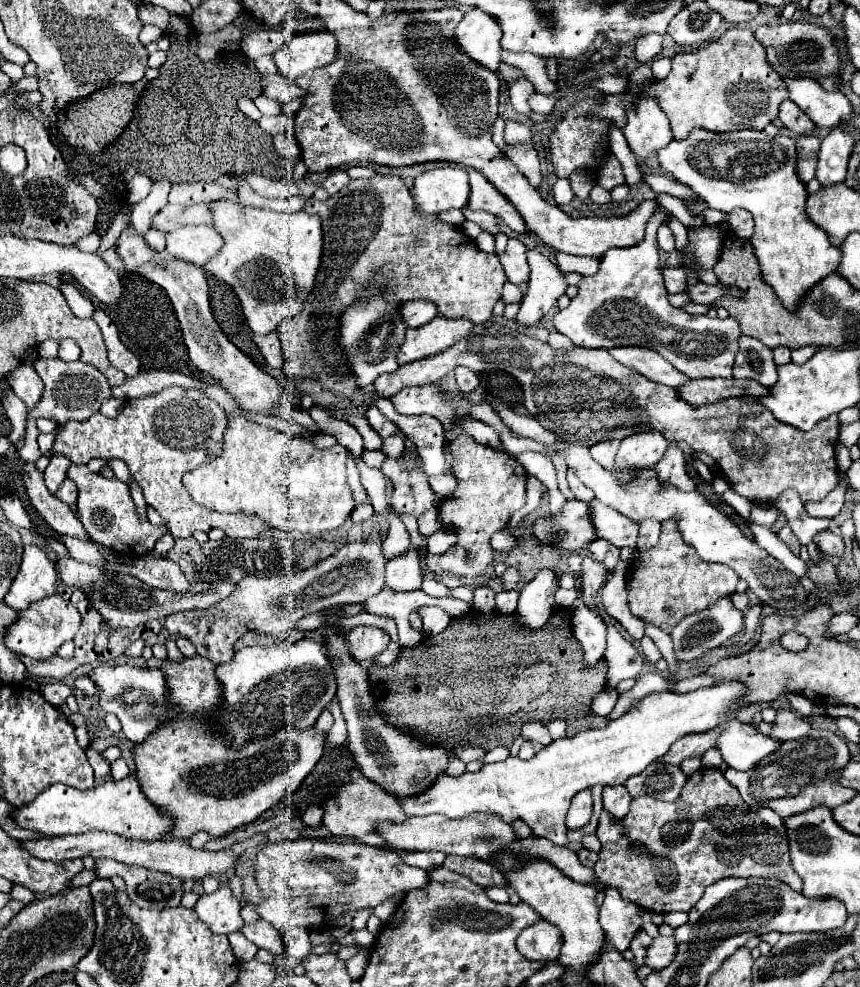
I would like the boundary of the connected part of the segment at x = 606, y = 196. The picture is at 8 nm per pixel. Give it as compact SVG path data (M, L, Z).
M599 184L593 186L589 198L591 198L591 202L595 202L595 204L609 204L609 202L611 202L611 194L609 194L605 188L601 188Z

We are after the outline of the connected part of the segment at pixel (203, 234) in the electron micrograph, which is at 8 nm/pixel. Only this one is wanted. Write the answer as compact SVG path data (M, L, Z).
M183 226L167 236L165 252L191 264L207 264L223 246L221 234L211 226Z

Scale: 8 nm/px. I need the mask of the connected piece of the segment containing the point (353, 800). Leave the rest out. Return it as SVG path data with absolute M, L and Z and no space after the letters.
M353 770L351 772L351 782L343 784L337 792L335 798L329 798L325 804L325 816L323 816L323 824L325 828L333 834L333 836L349 836L355 838L363 844L373 844L373 846L381 846L385 848L387 842L375 832L375 824L377 822L405 822L407 816L401 810L401 804L395 796L389 796L389 792L385 792L379 784L369 782L361 770Z

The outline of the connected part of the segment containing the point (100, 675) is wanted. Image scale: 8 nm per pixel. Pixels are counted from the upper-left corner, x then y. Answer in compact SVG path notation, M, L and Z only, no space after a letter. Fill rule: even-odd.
M99 664L87 676L95 682L101 710L113 712L123 726L125 738L135 744L145 740L143 736L149 736L149 732L161 726L161 720L167 720L173 714L169 702L165 700L165 676L159 670L149 670L149 668L141 670L141 668L131 668L127 664L119 666Z

